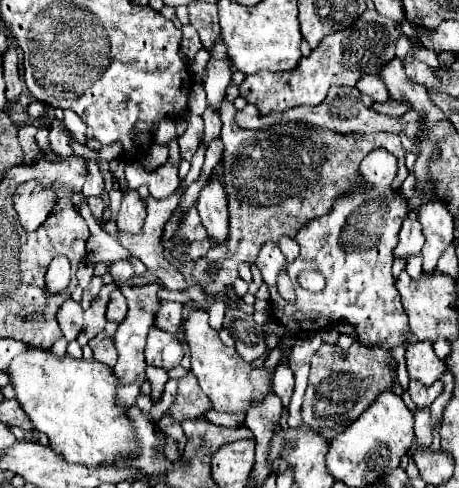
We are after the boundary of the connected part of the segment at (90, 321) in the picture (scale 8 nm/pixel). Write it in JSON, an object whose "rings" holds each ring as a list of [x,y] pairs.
{"rings":[[[105,284],[101,288],[101,292],[93,298],[89,310],[85,310],[85,326],[79,332],[79,344],[87,344],[91,338],[95,338],[99,332],[103,332],[105,328],[105,306],[109,302],[109,294],[111,294],[111,284]]]}

